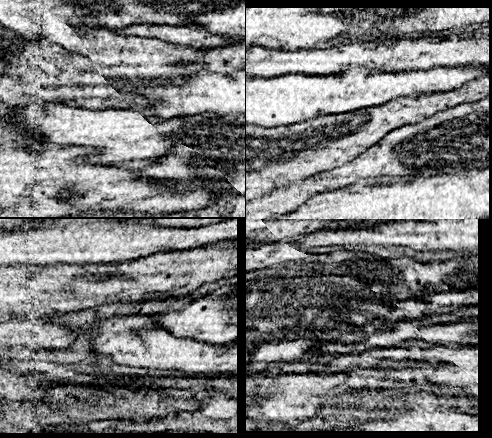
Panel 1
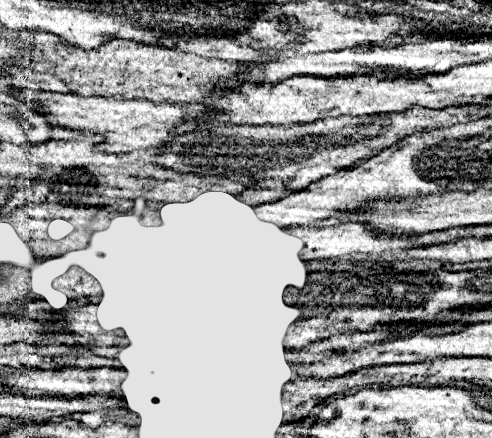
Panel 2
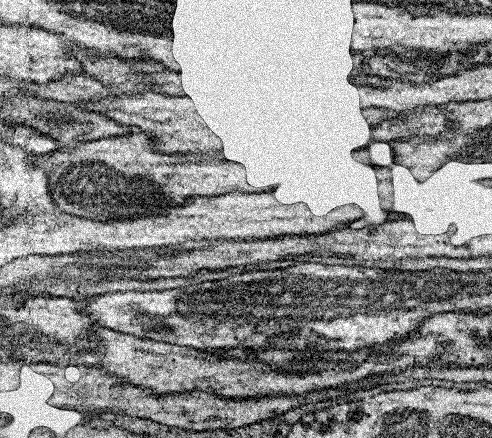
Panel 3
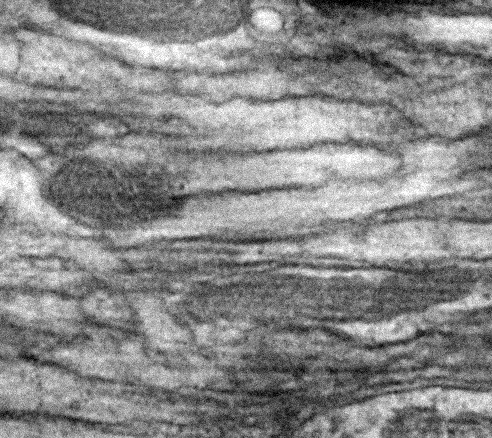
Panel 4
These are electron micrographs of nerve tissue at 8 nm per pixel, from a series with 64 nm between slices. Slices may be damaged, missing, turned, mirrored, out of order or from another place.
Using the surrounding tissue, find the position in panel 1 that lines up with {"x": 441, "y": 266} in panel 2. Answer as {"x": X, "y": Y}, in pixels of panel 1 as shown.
{"x": 410, "y": 252}

